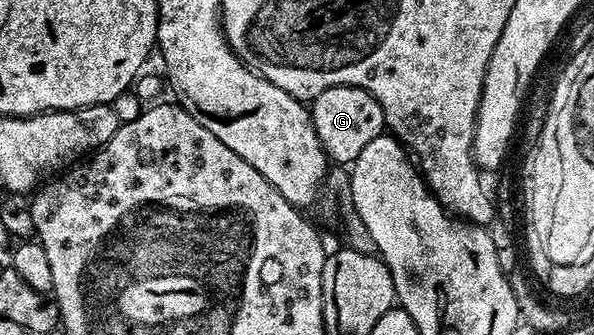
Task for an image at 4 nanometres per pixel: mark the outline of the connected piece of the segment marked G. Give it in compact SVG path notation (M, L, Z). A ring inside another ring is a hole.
M353 86L330 88L317 94L314 100L310 101L309 107L313 126L317 130L317 138L321 138L321 146L334 163L336 160L337 163L344 164L344 166L354 164L357 154L361 154L361 150L365 150L365 146L369 146L369 142L373 142L373 138L384 135L385 121L381 106L363 88L354 88Z

